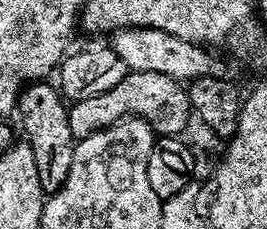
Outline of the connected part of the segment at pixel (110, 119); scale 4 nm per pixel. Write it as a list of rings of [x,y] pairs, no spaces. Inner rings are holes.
[[[130,71],[118,85],[108,92],[98,93],[94,97],[84,97],[78,102],[71,102],[68,110],[68,125],[72,125],[75,140],[88,137],[97,131],[119,123],[121,119],[142,119],[149,127],[162,137],[178,137],[182,130],[192,123],[190,99],[186,96],[186,87],[172,77],[164,77],[164,73],[148,73],[147,71]]]

